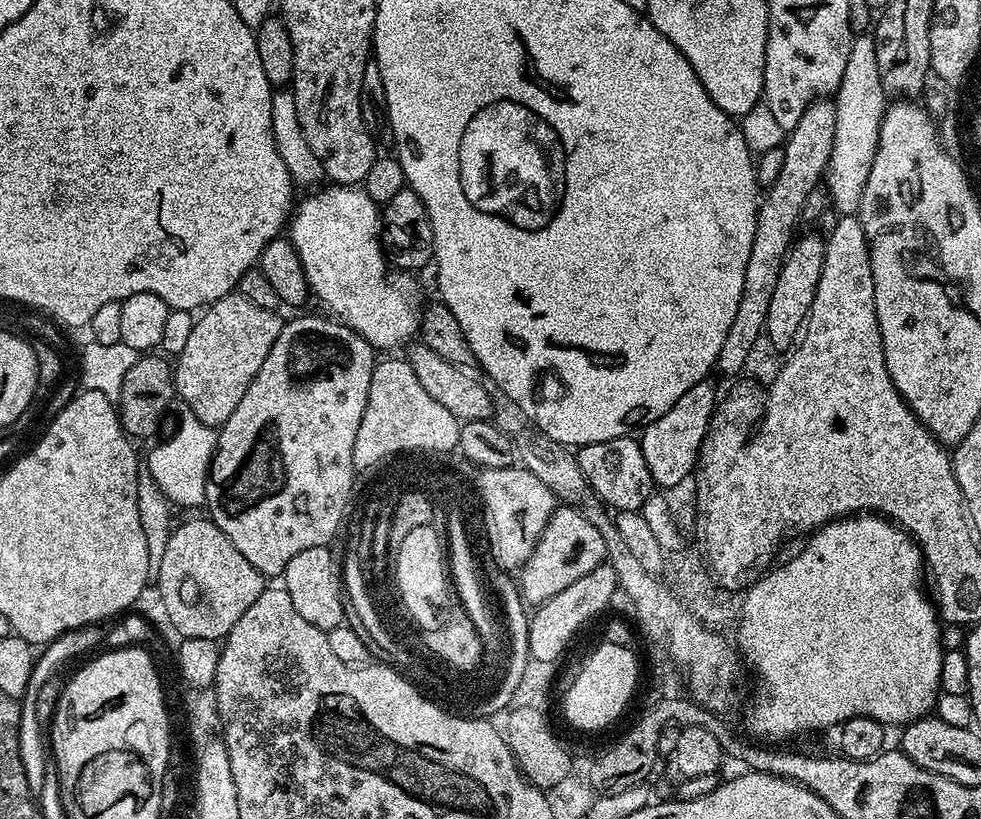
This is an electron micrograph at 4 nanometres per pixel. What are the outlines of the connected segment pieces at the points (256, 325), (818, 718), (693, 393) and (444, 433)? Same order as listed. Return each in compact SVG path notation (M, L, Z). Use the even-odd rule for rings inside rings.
M237 290L207 305L195 317L196 325L194 330L190 330L190 339L174 360L174 383L176 396L188 403L187 411L193 412L198 422L216 430L228 421L230 414L234 414L238 402L242 402L242 394L246 394L250 382L254 382L254 374L262 370L262 362L266 362L266 354L270 354L274 342L278 342L278 334L285 325L285 321L280 320L280 315L279 311L271 312L262 310L262 306L254 306L254 302L249 302Z
M853 514L832 520L811 533L807 540L808 545L793 560L788 560L785 564L777 563L747 589L739 605L739 619L734 640L743 663L752 664L753 670L756 671L756 697L753 698L752 705L744 716L749 730L757 736L755 739L760 742L792 740L795 736L806 735L807 732L820 732L823 728L832 727L835 729L850 718L859 716L869 716L885 726L891 724L903 726L929 715L935 709L936 697L941 693L940 675L945 649L941 644L942 624L938 619L937 605L933 601L931 604L927 594L924 593L926 561L920 555L916 541L903 528L893 524L891 519L879 514Z
M711 379L698 382L654 422L645 424L638 439L642 446L642 458L650 466L653 485L660 488L676 488L684 479L696 471L696 462L700 459L700 447L708 433L708 424L718 403L718 391Z
M381 359L374 371L372 371L372 377L370 378L370 394L366 398L366 414L362 414L362 426L360 426L360 435L356 442L356 462L361 465L372 464L374 460L377 460L377 457L384 456L385 452L390 452L396 448L416 447L417 445L425 448L448 448L449 445L452 445L453 440L456 440L456 427L460 424L461 421L456 420L454 414L450 414L450 410L446 410L446 406L442 406L442 402L438 402L436 399L430 398L430 394L426 394L422 382L418 382L418 374L414 374L414 370L407 359Z

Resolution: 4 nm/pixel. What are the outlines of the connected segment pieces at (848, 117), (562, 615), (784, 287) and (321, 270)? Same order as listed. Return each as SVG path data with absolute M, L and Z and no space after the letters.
M860 34L853 39L850 58L846 58L843 87L839 93L839 128L833 144L833 154L829 158L826 187L831 207L836 207L840 216L851 216L860 211L862 190L866 190L866 178L870 178L870 166L874 166L874 154L878 150L880 127L886 111L886 93L878 74L875 35Z
M605 562L600 564L590 574L578 578L578 582L570 582L562 594L554 594L544 604L539 605L531 613L528 621L528 654L529 657L550 663L557 663L559 656L568 648L568 643L580 632L580 627L587 620L592 620L604 607L612 603L618 581L612 565Z
M804 236L795 241L788 251L778 274L778 284L771 295L769 314L766 316L764 332L781 350L788 350L797 343L802 329L811 313L814 294L818 290L818 282L822 278L824 265L825 237Z
M350 184L327 187L313 191L313 196L306 197L301 204L299 201L290 217L290 239L306 270L311 295L315 299L317 296L333 317L339 318L347 328L354 329L373 349L396 348L404 343L407 345L419 333L422 304L416 301L415 294L402 281L391 276L393 273L380 243L381 209L370 198L370 194L364 192L363 187Z

